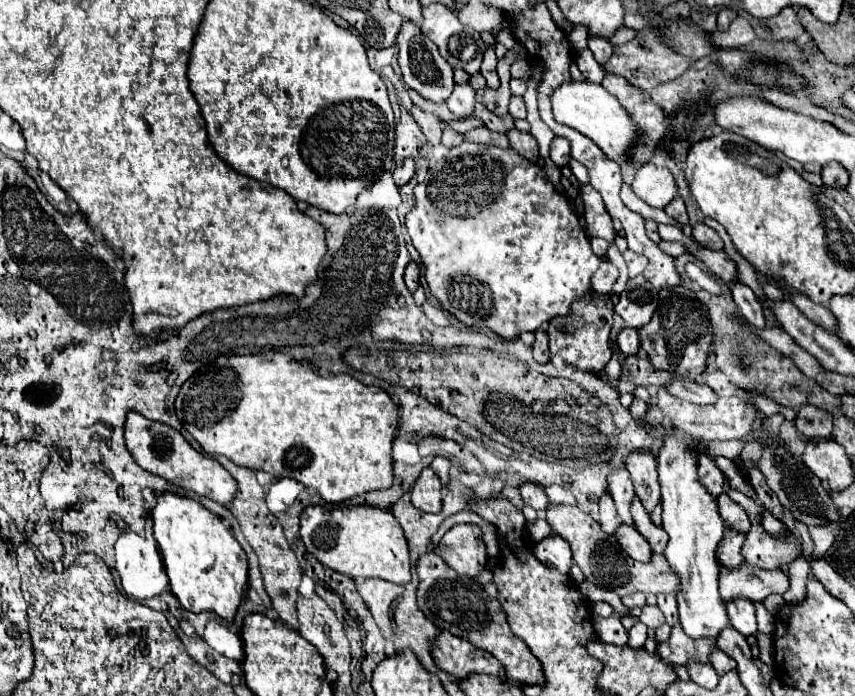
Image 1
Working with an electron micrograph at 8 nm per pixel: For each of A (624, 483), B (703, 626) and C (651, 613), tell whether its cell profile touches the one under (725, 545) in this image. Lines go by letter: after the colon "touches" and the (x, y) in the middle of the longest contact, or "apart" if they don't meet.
A: apart
B: touches (717, 547)
C: apart

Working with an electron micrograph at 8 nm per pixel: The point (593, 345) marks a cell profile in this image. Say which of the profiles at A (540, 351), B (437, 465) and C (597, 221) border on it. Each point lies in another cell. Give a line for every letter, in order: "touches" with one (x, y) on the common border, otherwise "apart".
A: touches (548, 343)
B: apart
C: apart

